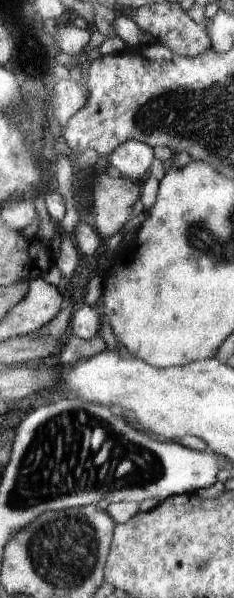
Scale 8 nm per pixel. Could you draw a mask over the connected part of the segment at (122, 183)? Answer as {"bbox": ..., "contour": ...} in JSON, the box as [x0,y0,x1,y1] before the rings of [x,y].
{"bbox":[94,173,141,243],"contour":[[[115,173],[98,174],[94,182],[94,224],[106,243],[133,218],[134,204],[141,197],[140,182]]]}

